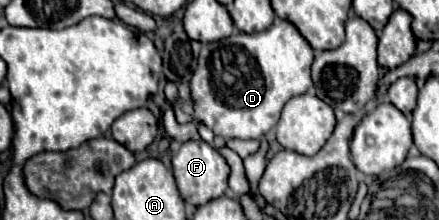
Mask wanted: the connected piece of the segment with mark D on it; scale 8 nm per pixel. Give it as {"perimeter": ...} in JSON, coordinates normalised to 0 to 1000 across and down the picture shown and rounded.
{"perimeter":[[[629,82],[629,100],[588,155],[556,155],[533,136],[519,173],[465,200],[451,255],[451,309],[433,364],[437,455],[442,455],[442,536],[469,564],[487,609],[510,627],[592,627],[620,573],[629,573],[642,482],[665,445],[702,418],[711,400],[706,364],[706,300],[715,245],[706,200],[688,173],[670,109],[656,91]]]}

